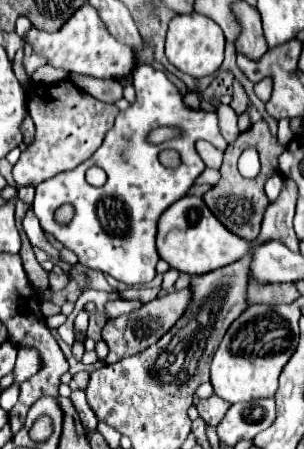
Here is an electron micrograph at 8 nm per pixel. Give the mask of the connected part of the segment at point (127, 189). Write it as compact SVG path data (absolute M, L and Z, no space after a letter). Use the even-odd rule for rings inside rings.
M138 65L136 101L126 111L118 113L116 123L106 133L100 149L76 169L64 171L36 187L32 207L44 233L54 235L66 249L74 251L78 263L86 269L102 271L126 285L152 281L160 259L156 251L156 223L174 201L188 193L196 177L206 169L194 147L198 139L210 141L218 149L228 147L220 133L216 113L188 109L182 103L176 85L170 83L162 71L156 71L150 65ZM162 125L180 127L182 137L160 145L150 143L150 131ZM162 149L176 149L182 155L182 165L178 169L166 169L158 161ZM92 165L98 165L108 173L108 181L102 187L92 187L84 179L86 169ZM64 203L72 203L76 209L70 225L58 225L54 221L54 211Z

